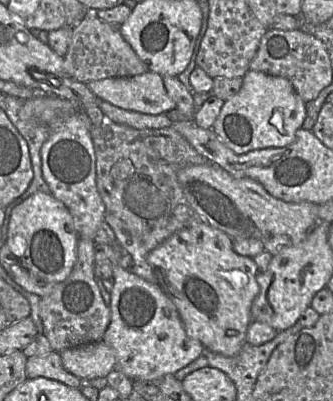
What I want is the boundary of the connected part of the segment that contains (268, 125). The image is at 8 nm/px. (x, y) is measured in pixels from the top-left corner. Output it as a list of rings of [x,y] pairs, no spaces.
[[[249,70],[243,77],[240,91],[225,101],[213,126],[220,140],[237,154],[252,150],[285,147],[295,141],[296,132],[302,128],[306,118],[306,102],[297,94],[292,83],[285,77]]]

